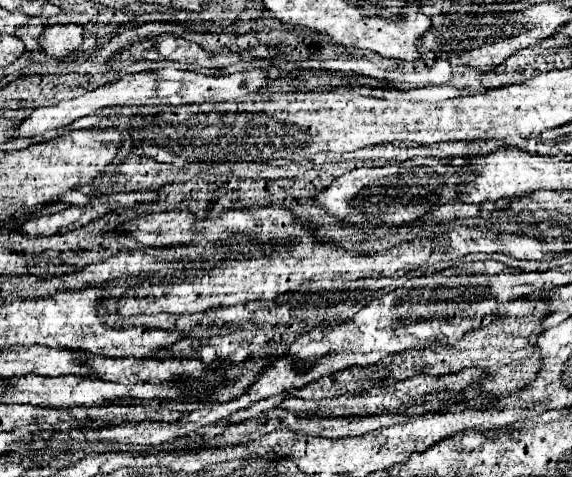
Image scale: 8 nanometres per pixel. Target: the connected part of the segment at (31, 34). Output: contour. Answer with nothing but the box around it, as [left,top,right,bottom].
[16,18,44,52]

